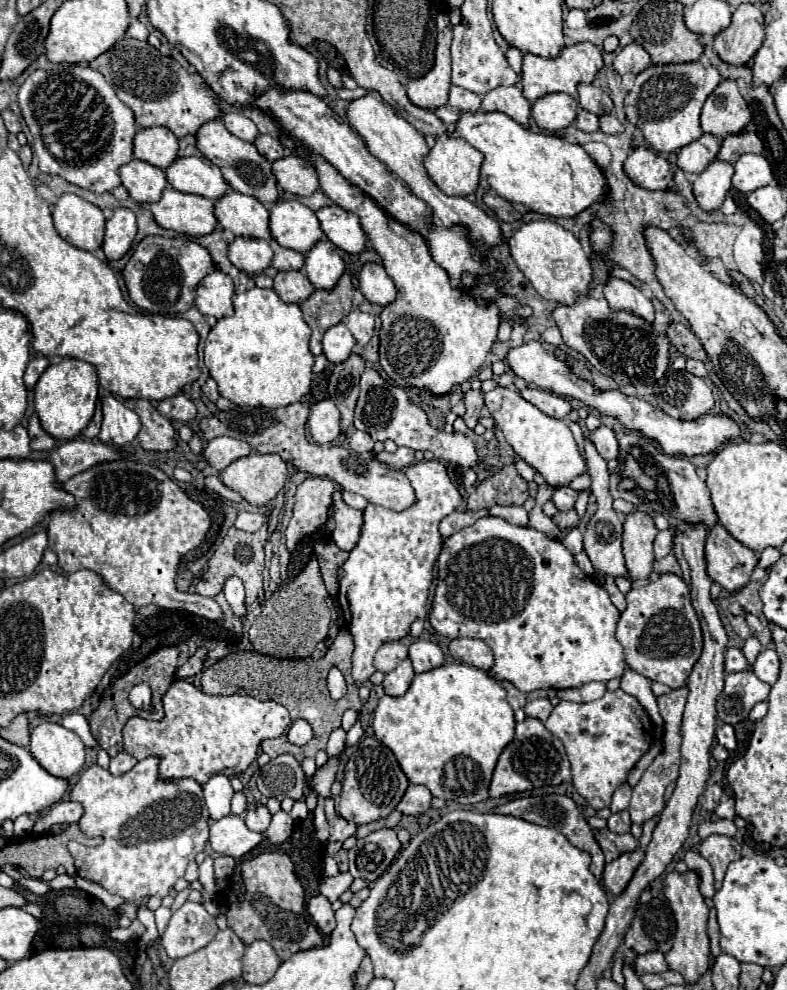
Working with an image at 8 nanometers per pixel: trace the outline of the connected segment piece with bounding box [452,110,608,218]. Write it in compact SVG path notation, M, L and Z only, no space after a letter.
M464 112L452 136L464 138L484 154L480 176L486 178L502 198L524 204L532 212L554 218L574 218L608 194L608 182L602 170L580 144L570 144L560 136L524 130L524 126L502 112Z

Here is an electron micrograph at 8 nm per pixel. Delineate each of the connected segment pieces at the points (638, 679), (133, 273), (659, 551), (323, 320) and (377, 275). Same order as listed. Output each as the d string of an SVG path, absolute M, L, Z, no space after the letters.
M626 670L622 676L622 684L620 688L628 694L632 694L634 698L638 698L638 702L646 708L650 720L654 726L662 726L662 718L658 714L658 706L656 706L656 696L650 690L650 680L644 678L642 674L634 672L634 670Z
M146 236L132 252L122 276L130 300L152 314L182 314L196 298L196 286L214 268L212 258L204 246L188 238Z
M662 530L658 532L656 540L654 540L654 556L656 560L668 556L672 552L672 532L670 530Z
M344 272L332 290L314 290L312 296L300 304L304 320L312 326L310 350L314 356L322 354L324 330L342 322L342 318L352 310L352 292L350 272Z
M376 262L364 264L362 272L358 276L358 282L360 282L360 292L372 304L386 306L386 304L390 304L396 298L394 282L386 274L382 264L376 264Z

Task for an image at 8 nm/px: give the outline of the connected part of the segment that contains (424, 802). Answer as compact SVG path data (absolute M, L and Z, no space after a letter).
M410 784L406 794L404 794L404 798L396 806L396 810L400 810L402 814L420 816L430 808L430 802L432 802L432 794L430 794L430 790L426 786Z

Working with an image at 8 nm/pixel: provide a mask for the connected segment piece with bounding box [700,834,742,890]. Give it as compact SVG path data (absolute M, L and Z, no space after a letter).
M712 834L700 844L700 854L712 864L714 868L714 878L716 878L716 890L722 886L722 878L726 874L726 868L730 862L742 858L742 848L740 844L730 838L730 836L720 836Z

